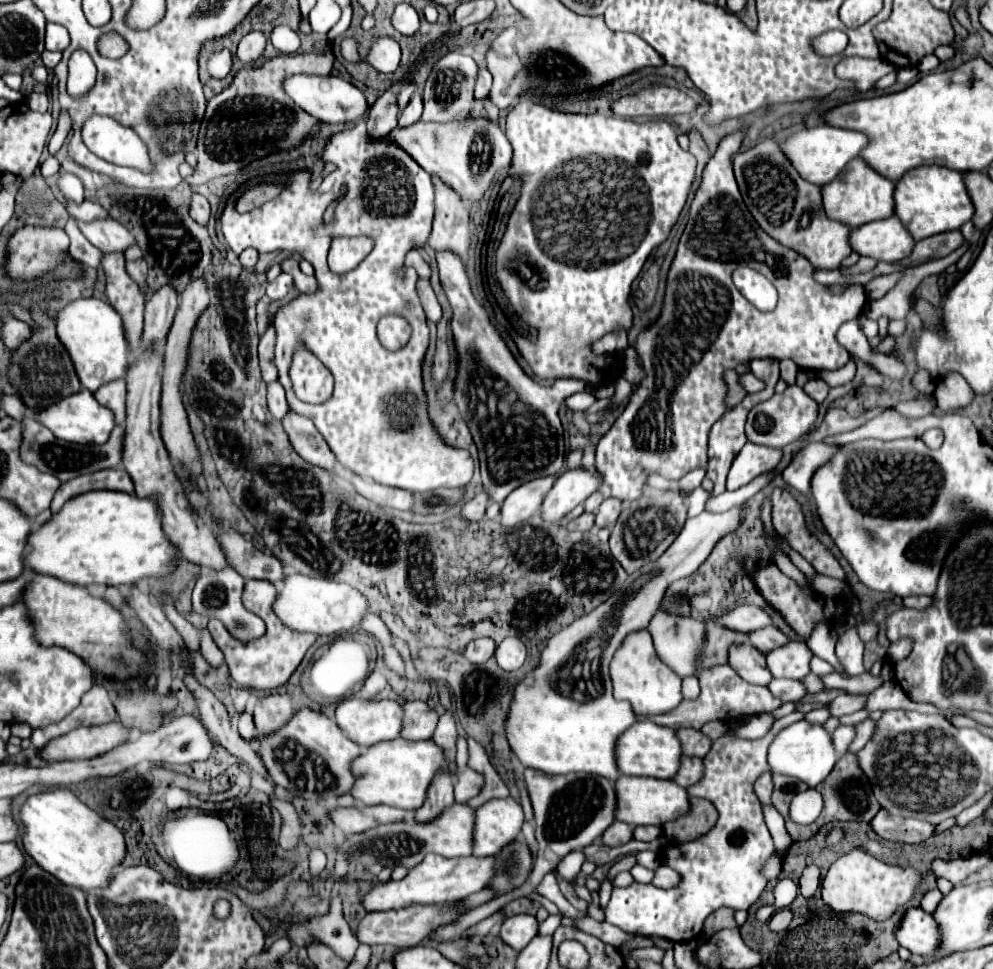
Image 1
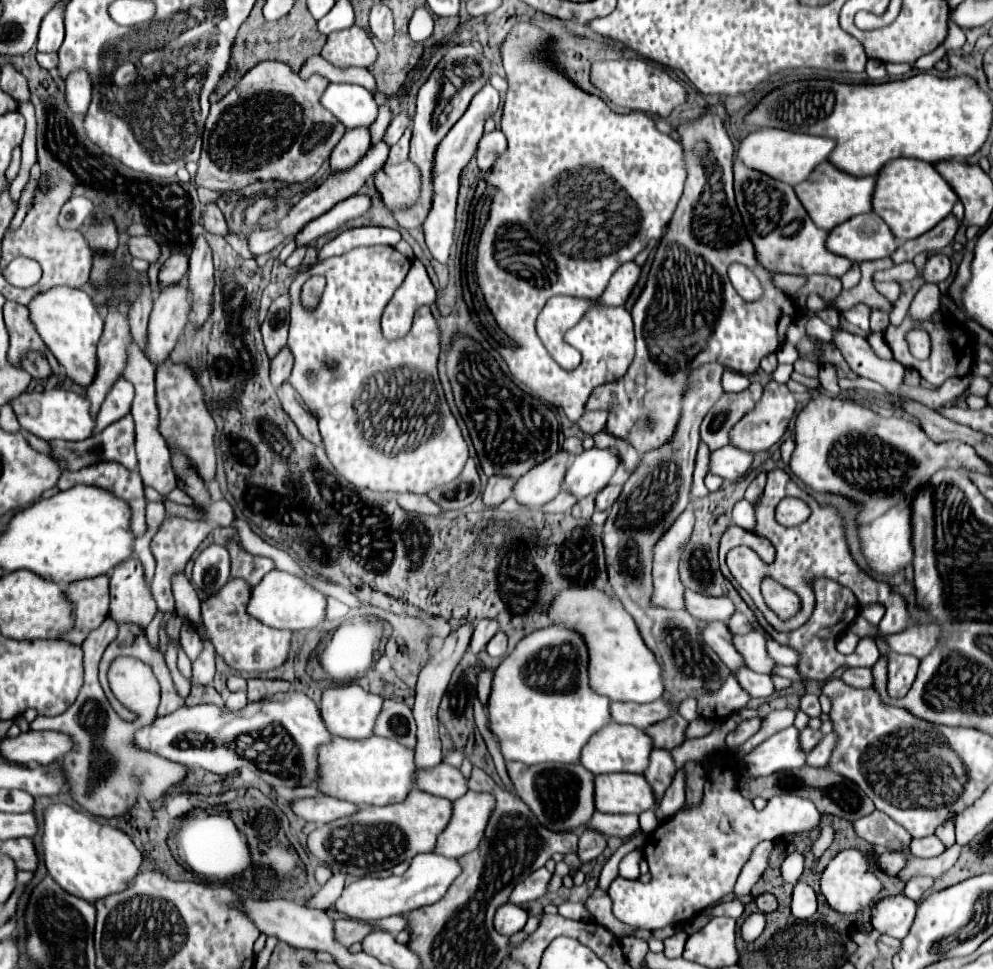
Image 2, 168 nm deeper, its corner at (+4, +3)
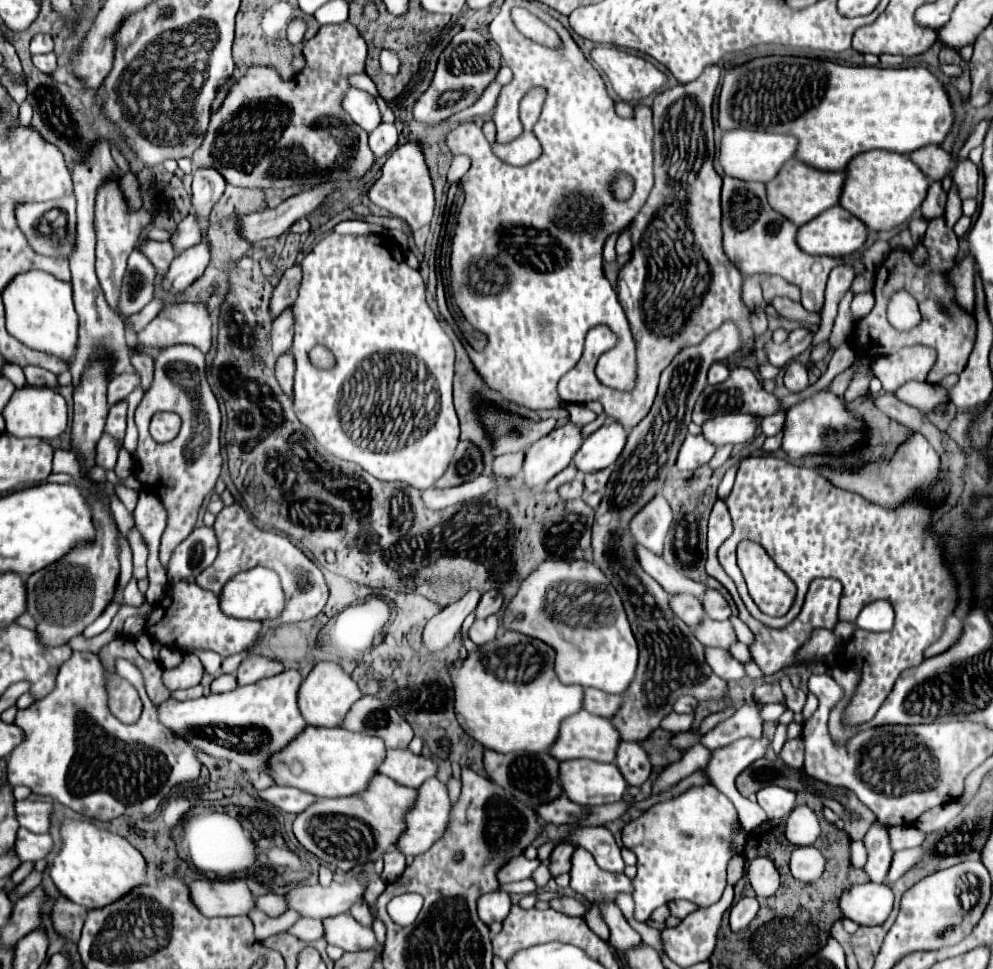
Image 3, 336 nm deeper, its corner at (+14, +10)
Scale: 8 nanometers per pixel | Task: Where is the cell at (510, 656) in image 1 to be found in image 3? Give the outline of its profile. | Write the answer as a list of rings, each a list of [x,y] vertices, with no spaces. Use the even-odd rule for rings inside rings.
[[[488,616],[486,620],[476,620],[468,634],[470,634],[470,640],[476,644],[476,646],[482,646],[486,642],[492,642],[496,638],[496,630],[498,630],[498,616]]]

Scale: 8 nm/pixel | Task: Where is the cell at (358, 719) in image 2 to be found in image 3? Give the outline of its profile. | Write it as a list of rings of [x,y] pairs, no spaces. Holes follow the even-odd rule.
[[[318,662],[310,674],[304,678],[298,690],[298,708],[306,720],[306,724],[312,726],[338,726],[350,706],[362,696],[356,682],[342,670],[336,662]]]

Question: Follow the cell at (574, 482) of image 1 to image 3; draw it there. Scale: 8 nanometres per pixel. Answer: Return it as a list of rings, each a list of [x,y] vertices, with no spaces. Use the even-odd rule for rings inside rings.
[[[608,422],[602,428],[598,428],[594,434],[584,438],[580,450],[574,456],[574,464],[580,472],[594,472],[608,468],[616,462],[620,452],[624,450],[628,428],[624,428],[618,422]]]

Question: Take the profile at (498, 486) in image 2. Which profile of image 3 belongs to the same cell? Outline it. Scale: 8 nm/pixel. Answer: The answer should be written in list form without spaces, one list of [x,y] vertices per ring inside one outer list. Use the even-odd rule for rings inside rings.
[[[516,452],[516,454],[502,454],[494,460],[494,472],[502,474],[502,476],[514,476],[520,472],[522,468],[522,460],[524,460],[524,452]]]

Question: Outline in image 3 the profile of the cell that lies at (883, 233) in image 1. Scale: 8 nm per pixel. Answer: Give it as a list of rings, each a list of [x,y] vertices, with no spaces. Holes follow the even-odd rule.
[[[834,206],[798,228],[798,244],[806,254],[844,258],[856,254],[868,236],[864,222]]]

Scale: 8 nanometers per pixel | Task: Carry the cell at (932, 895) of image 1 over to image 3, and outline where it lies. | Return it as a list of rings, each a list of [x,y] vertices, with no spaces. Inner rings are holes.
[[[912,848],[912,850],[900,850],[892,856],[892,866],[888,872],[888,880],[894,882],[898,880],[906,870],[910,870],[918,860],[922,858],[922,850],[920,848]]]

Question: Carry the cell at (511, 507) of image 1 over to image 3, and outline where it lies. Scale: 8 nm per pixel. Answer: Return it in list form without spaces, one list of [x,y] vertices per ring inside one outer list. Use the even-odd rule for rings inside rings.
[[[566,422],[540,438],[526,452],[522,478],[528,488],[544,488],[560,470],[564,470],[582,444],[582,428]]]

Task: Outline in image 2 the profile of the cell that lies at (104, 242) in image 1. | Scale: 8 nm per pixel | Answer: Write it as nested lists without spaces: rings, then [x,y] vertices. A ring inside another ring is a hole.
[[[148,235],[128,237],[128,251],[130,251],[130,255],[140,257],[140,259],[146,259],[150,263],[154,263],[158,259],[158,255],[160,255],[160,247]]]

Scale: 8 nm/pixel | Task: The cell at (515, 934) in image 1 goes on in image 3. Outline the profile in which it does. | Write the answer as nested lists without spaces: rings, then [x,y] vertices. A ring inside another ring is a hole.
[[[496,890],[496,892],[490,892],[490,894],[482,894],[478,898],[478,916],[484,924],[490,924],[490,922],[502,922],[508,912],[510,912],[510,896],[502,890]]]

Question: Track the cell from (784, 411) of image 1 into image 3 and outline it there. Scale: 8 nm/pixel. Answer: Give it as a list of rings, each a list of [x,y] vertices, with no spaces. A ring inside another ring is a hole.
[[[722,414],[702,424],[702,436],[714,446],[746,444],[754,440],[758,420],[750,414]]]

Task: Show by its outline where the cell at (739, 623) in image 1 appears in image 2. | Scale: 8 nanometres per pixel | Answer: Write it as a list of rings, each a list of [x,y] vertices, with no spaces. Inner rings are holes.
[[[686,589],[684,599],[688,613],[704,623],[712,623],[712,621],[728,623],[728,619],[732,619],[732,615],[736,613],[736,605],[728,597],[706,597]]]

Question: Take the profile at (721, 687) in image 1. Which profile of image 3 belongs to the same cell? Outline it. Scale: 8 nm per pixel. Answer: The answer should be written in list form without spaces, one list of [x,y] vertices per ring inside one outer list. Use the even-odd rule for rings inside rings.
[[[586,688],[584,690],[584,710],[596,716],[606,716],[612,718],[614,712],[620,708],[620,696],[606,694],[596,688]]]

